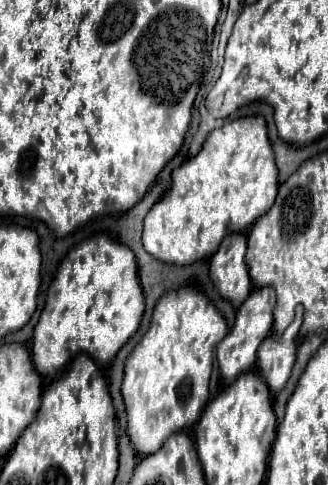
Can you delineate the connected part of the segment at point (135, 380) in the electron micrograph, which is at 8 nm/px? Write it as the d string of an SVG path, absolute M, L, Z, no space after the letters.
M185 286L185 290L165 294L157 302L149 330L127 356L121 386L127 414L125 434L137 456L155 454L169 434L189 430L199 420L209 400L213 352L225 338L225 330L225 318L197 288Z

